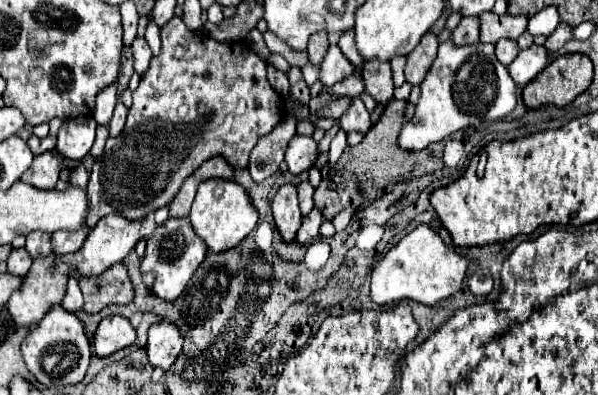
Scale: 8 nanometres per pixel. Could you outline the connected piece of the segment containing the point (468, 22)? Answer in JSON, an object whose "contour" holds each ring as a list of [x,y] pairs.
{"contour":[[[462,17],[460,25],[452,31],[454,45],[472,45],[478,43],[478,17]]]}

